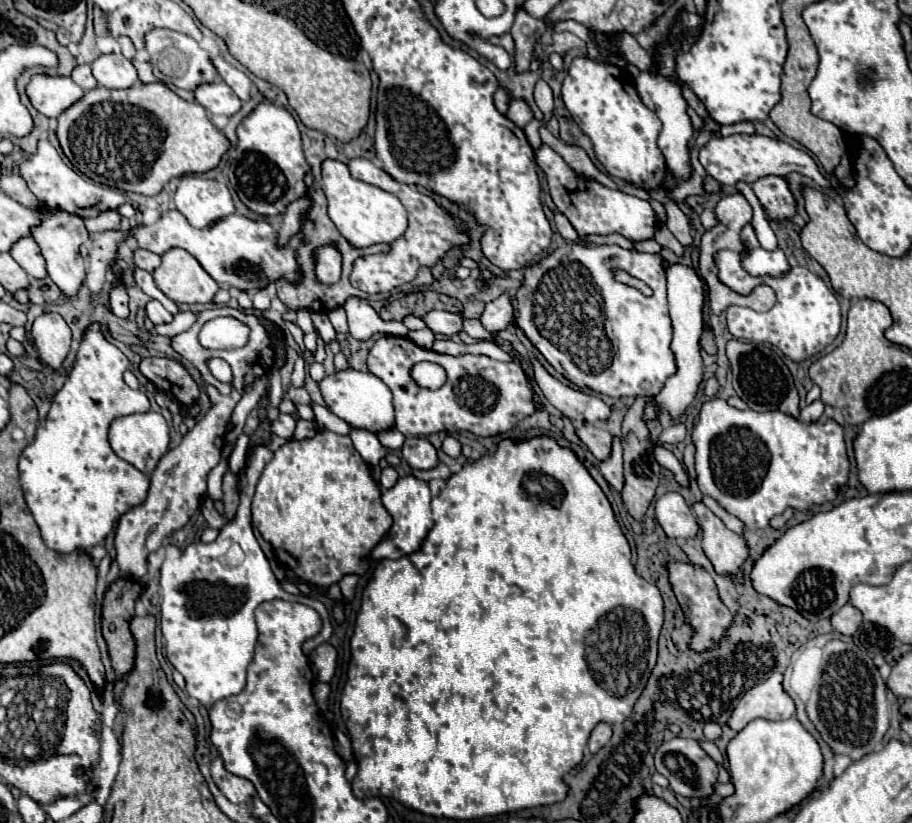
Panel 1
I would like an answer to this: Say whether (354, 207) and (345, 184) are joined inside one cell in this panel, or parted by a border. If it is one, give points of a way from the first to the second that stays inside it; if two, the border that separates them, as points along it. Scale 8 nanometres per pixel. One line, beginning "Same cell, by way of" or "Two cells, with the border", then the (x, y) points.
Same cell, by way of (354, 195)

